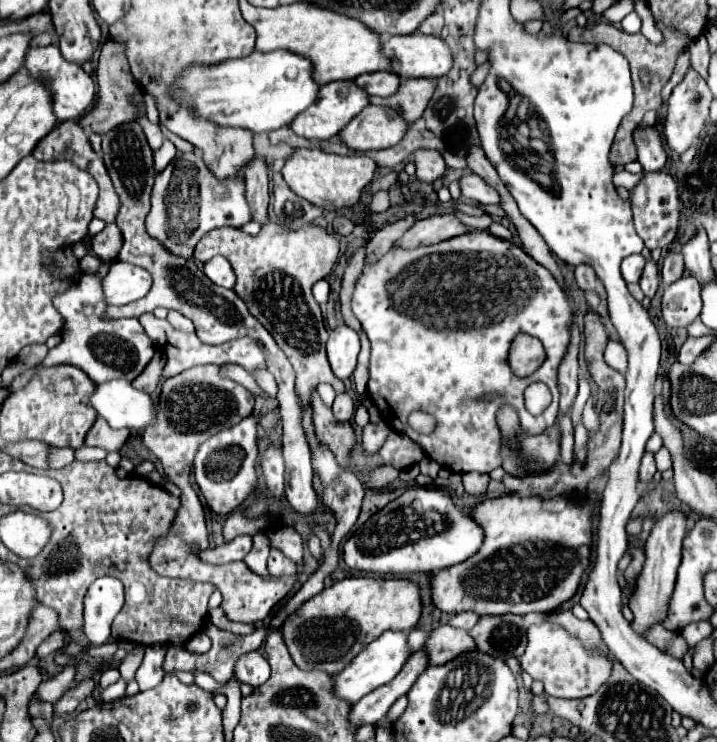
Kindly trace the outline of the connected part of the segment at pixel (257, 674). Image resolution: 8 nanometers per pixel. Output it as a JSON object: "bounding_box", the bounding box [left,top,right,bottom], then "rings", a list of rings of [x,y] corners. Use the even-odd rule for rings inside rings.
{"bounding_box":[233,652,269,688],"rings":[[[247,652],[247,654],[239,656],[239,660],[235,662],[233,674],[239,682],[257,688],[269,678],[267,658],[261,652]]]}

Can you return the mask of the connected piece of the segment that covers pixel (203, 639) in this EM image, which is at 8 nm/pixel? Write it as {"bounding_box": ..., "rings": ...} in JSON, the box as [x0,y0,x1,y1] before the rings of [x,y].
{"bounding_box":[185,632,211,654],"rings":[[[199,632],[199,636],[195,636],[195,640],[187,642],[185,646],[187,646],[191,652],[203,654],[203,652],[207,652],[207,650],[211,648],[211,640],[209,640],[209,636],[207,636],[205,632]]]}

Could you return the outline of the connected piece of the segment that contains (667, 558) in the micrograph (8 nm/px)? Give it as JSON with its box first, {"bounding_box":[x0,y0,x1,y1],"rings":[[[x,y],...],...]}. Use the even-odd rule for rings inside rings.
{"bounding_box":[629,512,687,638],"rings":[[[669,512],[653,526],[645,542],[645,564],[637,578],[635,594],[629,598],[629,608],[635,616],[631,626],[641,638],[645,638],[653,626],[663,624],[667,618],[667,610],[669,610],[667,606],[669,606],[669,600],[675,588],[677,568],[681,564],[681,542],[685,538],[685,524],[687,520],[681,512]]]}

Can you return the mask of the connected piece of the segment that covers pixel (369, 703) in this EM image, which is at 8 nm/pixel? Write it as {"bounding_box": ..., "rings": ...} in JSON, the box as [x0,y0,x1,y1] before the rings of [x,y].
{"bounding_box":[351,646,429,724],"rings":[[[423,646],[421,650],[417,650],[411,656],[411,660],[407,660],[407,664],[403,666],[403,672],[399,672],[399,676],[395,676],[395,680],[391,680],[391,684],[385,684],[383,688],[377,688],[375,692],[363,696],[353,706],[351,722],[377,724],[379,720],[383,720],[387,710],[391,708],[391,704],[413,688],[413,684],[425,672],[427,666],[429,666],[429,656],[427,656],[427,648]]]}

